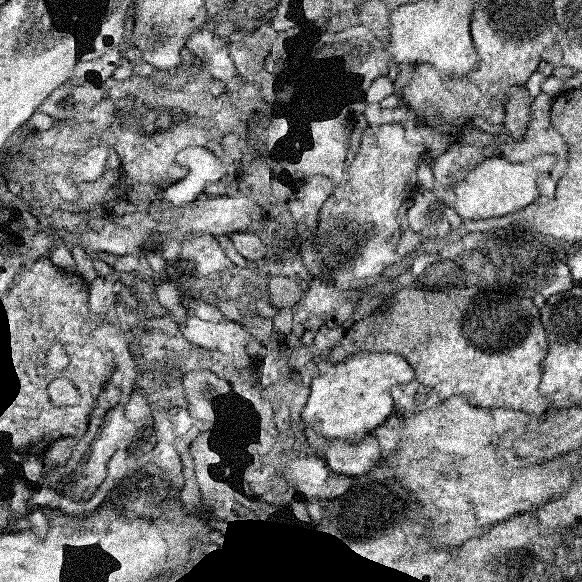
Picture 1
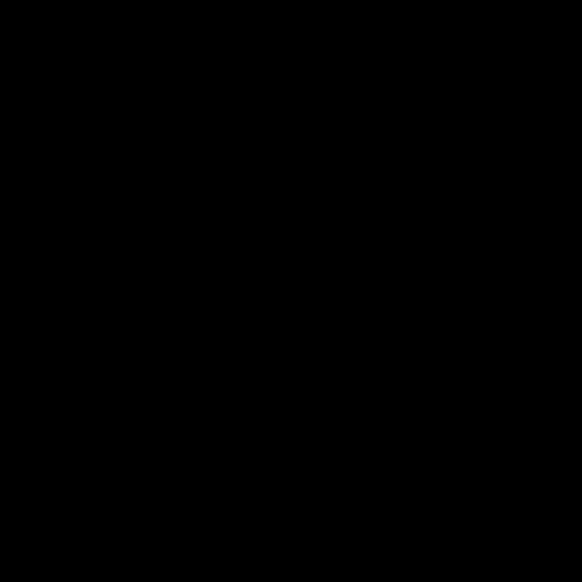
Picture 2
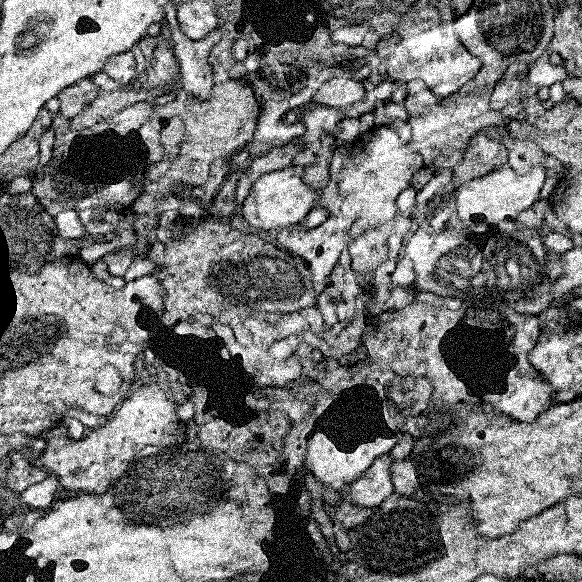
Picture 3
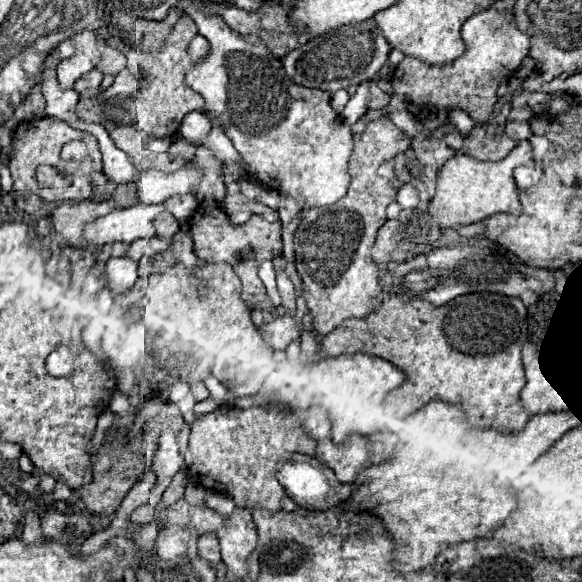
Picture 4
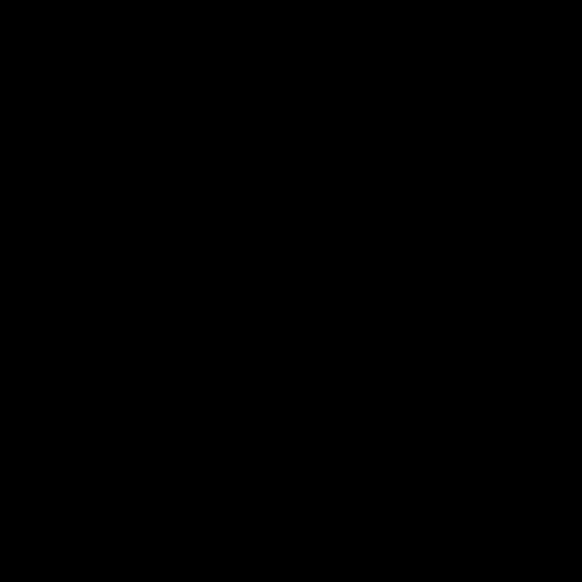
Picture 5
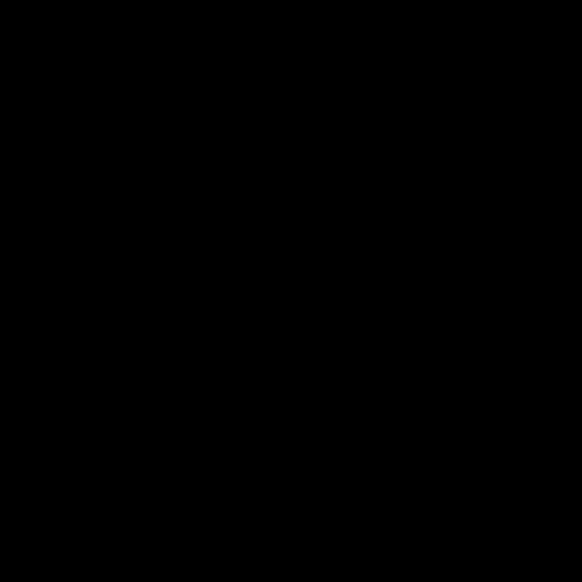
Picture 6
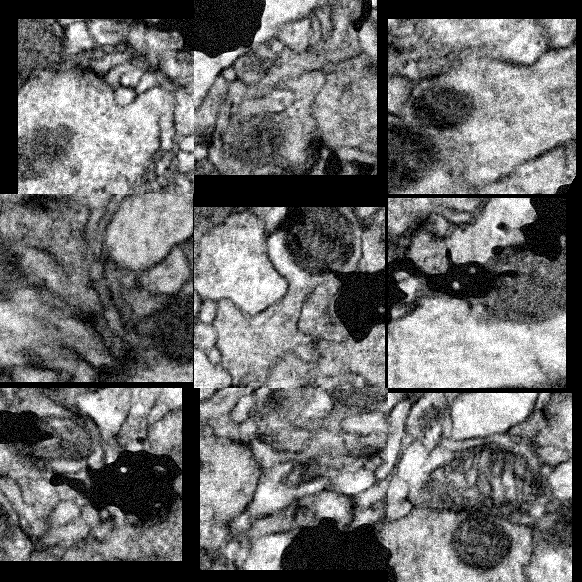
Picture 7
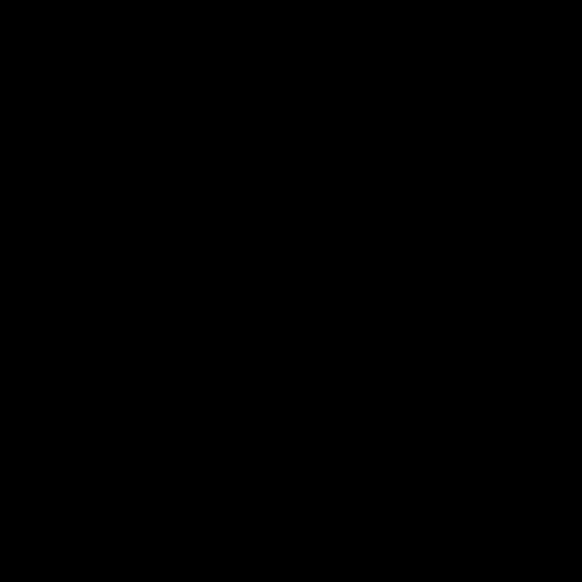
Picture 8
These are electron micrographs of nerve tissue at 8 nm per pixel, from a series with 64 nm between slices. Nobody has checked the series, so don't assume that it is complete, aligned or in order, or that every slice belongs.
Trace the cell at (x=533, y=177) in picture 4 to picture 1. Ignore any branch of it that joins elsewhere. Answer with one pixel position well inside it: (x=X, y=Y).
(x=547, y=189)

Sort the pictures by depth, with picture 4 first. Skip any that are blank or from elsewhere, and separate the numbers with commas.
4, 1, 7, 3

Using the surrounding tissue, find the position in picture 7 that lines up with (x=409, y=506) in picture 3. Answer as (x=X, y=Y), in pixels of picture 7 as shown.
(x=397, y=124)

